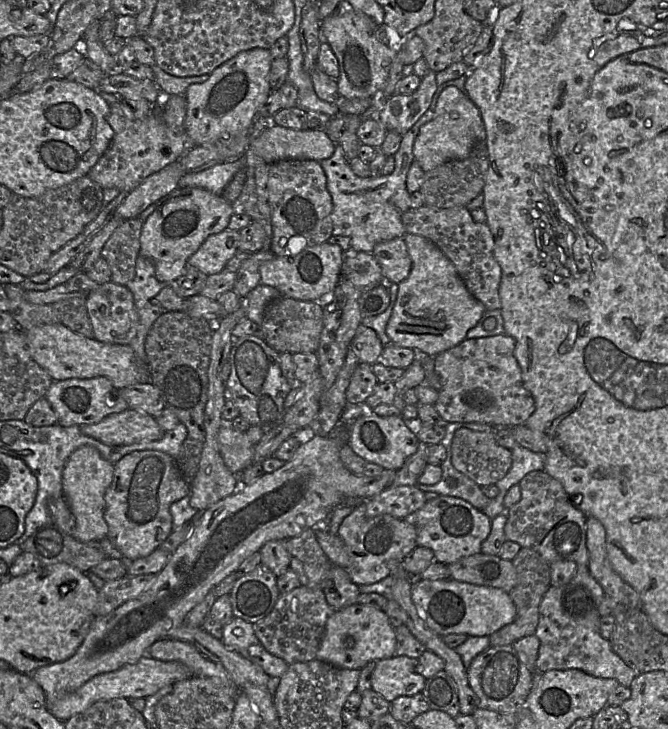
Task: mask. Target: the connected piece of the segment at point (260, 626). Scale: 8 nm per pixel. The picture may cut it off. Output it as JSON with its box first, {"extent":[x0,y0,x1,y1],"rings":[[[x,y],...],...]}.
{"extent":[253,585,332,665],"rings":[[[300,585],[290,592],[280,594],[272,611],[260,622],[253,624],[254,632],[269,653],[288,665],[307,662],[316,659],[326,622],[332,612],[322,589]]]}

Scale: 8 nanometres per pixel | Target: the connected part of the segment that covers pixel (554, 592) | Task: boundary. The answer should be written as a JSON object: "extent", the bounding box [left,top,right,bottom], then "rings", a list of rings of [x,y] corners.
{"extent":[535,565,637,687],"rings":[[[577,565],[574,577],[566,585],[549,587],[539,607],[539,622],[535,632],[535,636],[540,641],[536,672],[577,669],[594,677],[614,678],[619,684],[630,687],[637,676],[636,672],[613,651],[611,643],[600,634],[601,617],[598,608],[604,597],[605,593],[601,585],[585,565]]]}

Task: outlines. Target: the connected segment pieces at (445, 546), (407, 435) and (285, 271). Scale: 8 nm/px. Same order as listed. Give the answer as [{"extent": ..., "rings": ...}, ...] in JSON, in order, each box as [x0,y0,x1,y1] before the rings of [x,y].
[{"extent":[404,496,491,564],"rings":[[[452,496],[431,499],[426,504],[404,518],[414,524],[417,530],[418,546],[430,548],[434,552],[435,561],[451,564],[457,560],[481,552],[481,543],[491,531],[491,518],[469,502]]]},{"extent":[348,413,419,470],"rings":[[[373,413],[371,416],[361,416],[350,426],[348,445],[354,453],[365,460],[384,469],[398,470],[418,449],[419,440],[416,435],[418,424],[406,421],[402,415],[380,417]]]},{"extent":[260,242,345,301],"rings":[[[328,242],[306,247],[291,256],[275,256],[261,264],[260,284],[272,286],[282,296],[302,301],[324,301],[340,282],[340,270],[345,252],[340,246]]]}]

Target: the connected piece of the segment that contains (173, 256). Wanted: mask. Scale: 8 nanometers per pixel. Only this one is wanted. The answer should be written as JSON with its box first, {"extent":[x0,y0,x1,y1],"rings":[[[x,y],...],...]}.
{"extent":[139,187,235,284],"rings":[[[198,187],[176,188],[157,203],[157,209],[148,217],[142,227],[139,254],[152,260],[158,281],[170,284],[186,273],[187,260],[200,248],[208,236],[227,229],[235,210],[234,205],[227,202],[221,195]]]}

